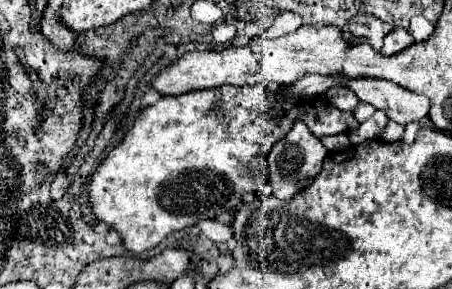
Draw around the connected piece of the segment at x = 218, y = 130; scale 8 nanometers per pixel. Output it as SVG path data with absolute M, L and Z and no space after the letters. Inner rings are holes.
M222 86L214 90L186 92L180 96L162 96L156 104L146 106L136 114L132 128L92 172L88 182L88 198L96 222L104 222L108 228L116 230L122 236L122 244L128 252L140 254L160 244L170 232L194 226L198 220L216 218L226 210L236 210L236 206L242 202L242 194L256 192L260 184L260 180L254 182L246 174L246 164L254 154L270 154L274 142L278 142L290 130L296 118L306 118L310 132L318 138L358 128L352 112L340 112L320 96L292 100L292 116L284 116L284 110L282 100L278 100L272 90L262 86Z

